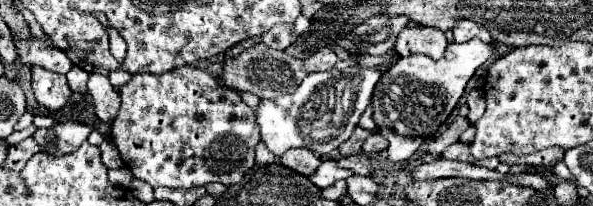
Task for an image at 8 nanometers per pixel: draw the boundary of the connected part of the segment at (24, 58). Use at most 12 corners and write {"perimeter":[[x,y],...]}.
{"perimeter":[[16,38],[18,64],[68,74],[74,66],[62,50],[36,38]]}

